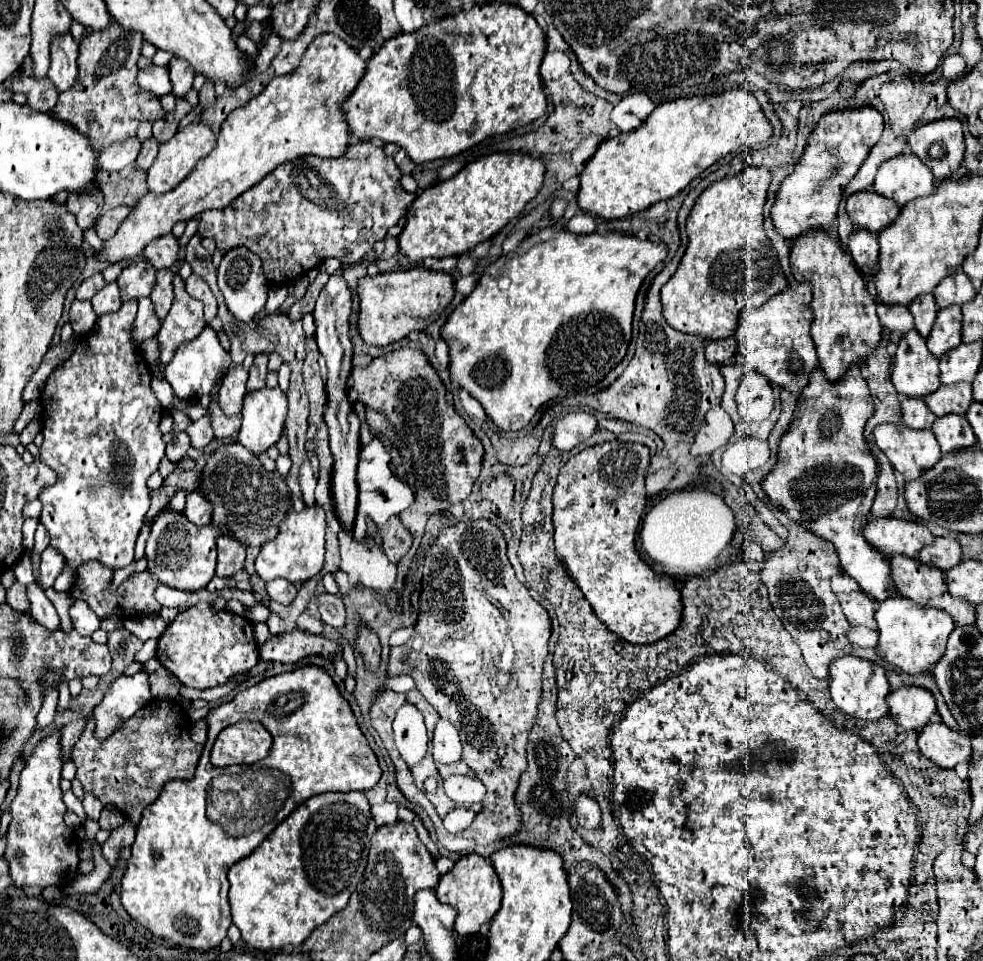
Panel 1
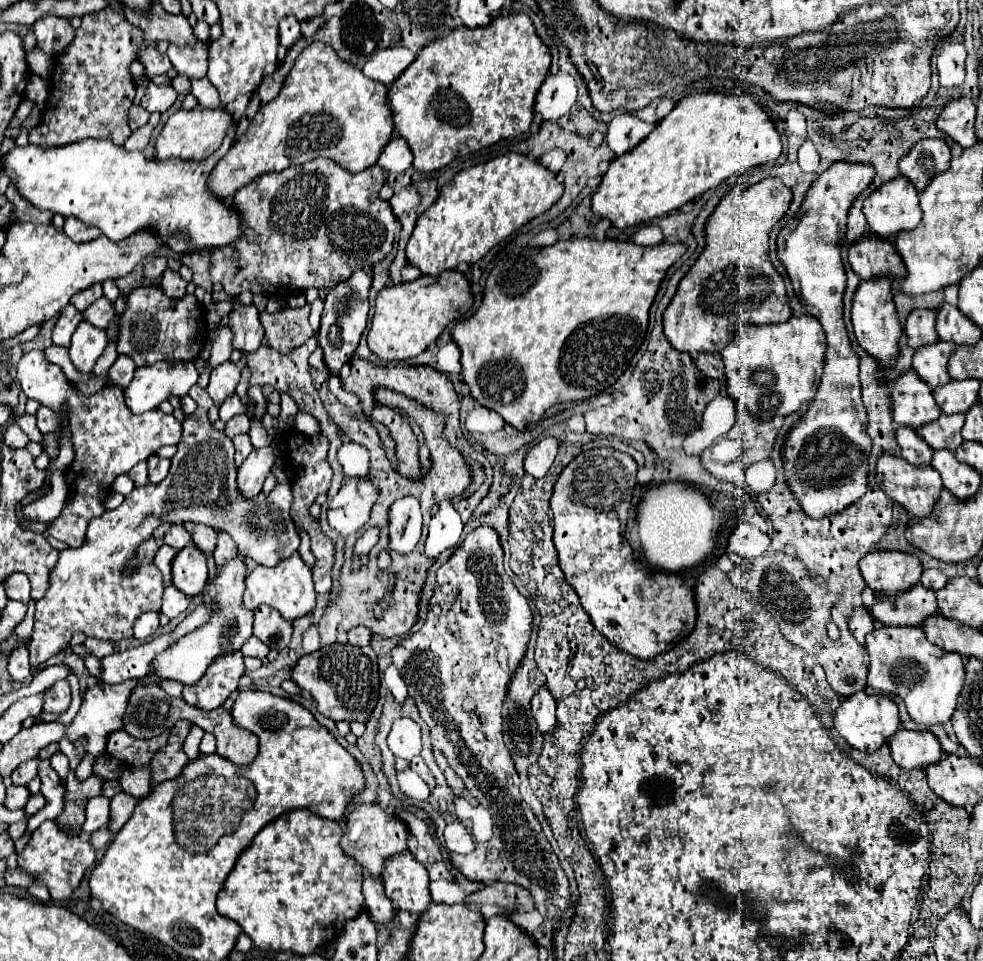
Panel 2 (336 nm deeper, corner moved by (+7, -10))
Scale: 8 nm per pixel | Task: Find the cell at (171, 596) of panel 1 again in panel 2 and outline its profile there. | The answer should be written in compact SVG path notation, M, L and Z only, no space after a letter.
M168 585L168 587L164 589L164 595L162 595L162 609L160 609L160 611L162 611L164 615L168 615L170 619L174 619L174 617L178 617L180 613L186 611L188 603L190 603L190 597L188 597L188 595L184 595L184 593L178 591L176 587Z

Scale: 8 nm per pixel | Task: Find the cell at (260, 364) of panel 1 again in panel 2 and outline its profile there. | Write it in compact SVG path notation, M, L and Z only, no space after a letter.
M236 435L232 441L234 441L234 447L236 447L236 457L234 457L234 461L236 461L236 465L240 467L242 461L248 457L248 453L250 453L254 447L252 447L248 435Z

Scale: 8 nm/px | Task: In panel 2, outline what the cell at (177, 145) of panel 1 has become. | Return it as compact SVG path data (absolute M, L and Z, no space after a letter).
M194 107L192 111L176 111L160 131L156 139L156 159L184 159L184 161L204 161L222 143L232 117L224 109L204 109Z

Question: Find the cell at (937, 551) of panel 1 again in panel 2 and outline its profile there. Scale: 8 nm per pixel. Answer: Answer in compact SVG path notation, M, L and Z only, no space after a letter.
M926 569L926 571L922 573L922 577L920 577L920 583L922 583L924 587L928 587L928 589L938 591L938 589L942 589L942 587L948 583L948 579L946 579L946 575L942 575L938 569Z

